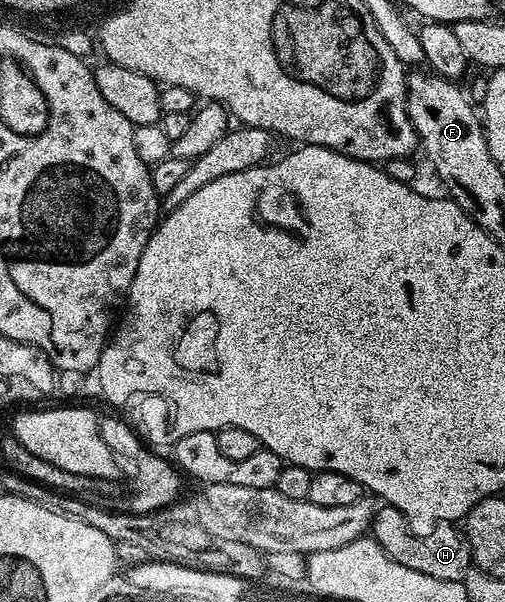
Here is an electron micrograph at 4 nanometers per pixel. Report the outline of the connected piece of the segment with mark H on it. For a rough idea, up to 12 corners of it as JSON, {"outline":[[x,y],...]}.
{"outline":[[381,505],[370,532],[392,561],[461,582],[473,560],[465,533],[441,520],[419,532]]}

